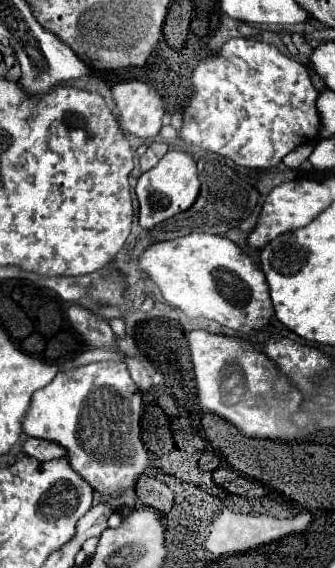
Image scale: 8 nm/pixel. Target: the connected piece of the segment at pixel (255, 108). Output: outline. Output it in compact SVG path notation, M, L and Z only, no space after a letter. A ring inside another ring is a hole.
M232 38L222 46L220 54L198 62L192 74L192 84L196 92L184 112L180 138L208 152L230 158L240 166L274 168L290 150L314 140L314 134L318 134L318 114L314 114L318 88L312 84L308 70L290 60L276 46L246 38Z

